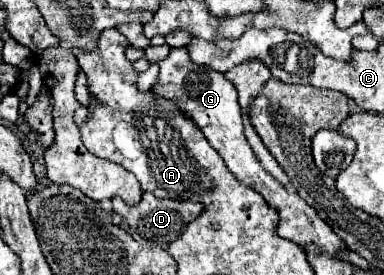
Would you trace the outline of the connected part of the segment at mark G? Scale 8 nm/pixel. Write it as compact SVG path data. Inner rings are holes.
M184 47L172 49L170 55L166 59L162 59L158 65L160 65L160 77L158 77L158 85L152 91L158 97L164 97L164 99L176 103L180 107L180 111L196 123L196 127L204 133L208 143L220 153L220 157L224 159L228 169L234 173L234 177L240 183L248 185L250 189L258 191L270 207L274 205L274 209L280 215L276 233L282 239L288 239L300 247L316 245L318 251L322 251L324 255L328 255L332 259L336 259L340 255L340 251L348 251L346 243L332 231L332 227L326 221L322 221L318 217L314 207L310 207L298 193L294 193L288 187L284 187L282 183L278 183L262 167L260 159L256 157L248 139L244 137L236 89L228 83L228 79L224 79L222 73L212 71L210 67L196 67L194 63L190 63L188 51L184 51Z

